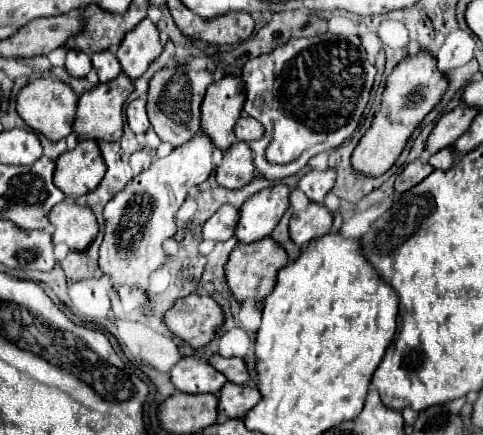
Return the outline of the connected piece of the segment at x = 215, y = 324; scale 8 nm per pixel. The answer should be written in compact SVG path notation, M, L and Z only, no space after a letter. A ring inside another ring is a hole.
M192 293L178 299L164 313L164 323L172 335L186 341L192 349L202 349L222 325L222 309L212 297Z

